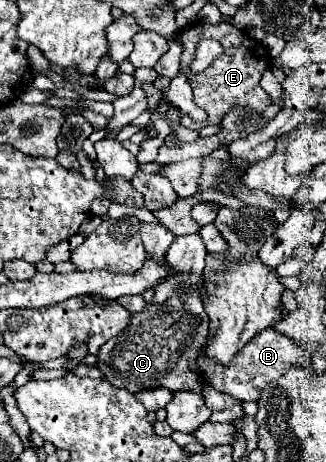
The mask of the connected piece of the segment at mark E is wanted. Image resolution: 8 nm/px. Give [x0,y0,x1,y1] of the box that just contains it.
[175,22,271,130]

